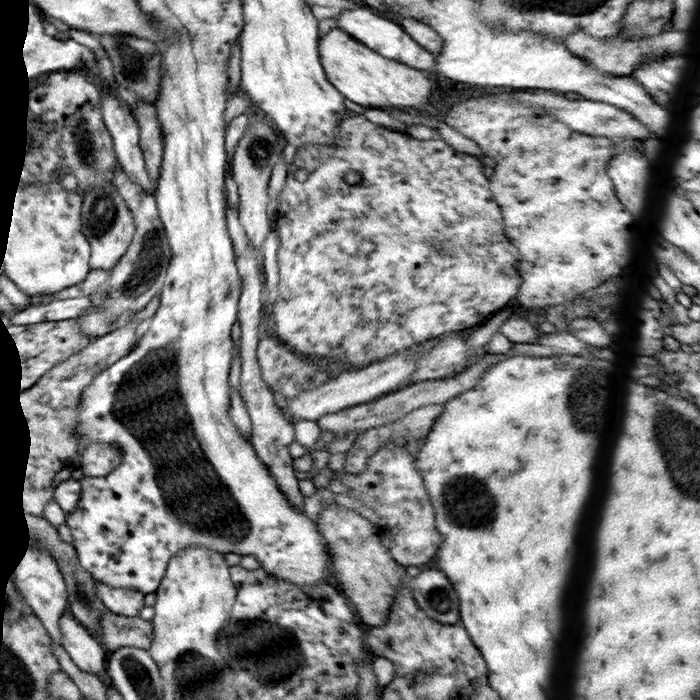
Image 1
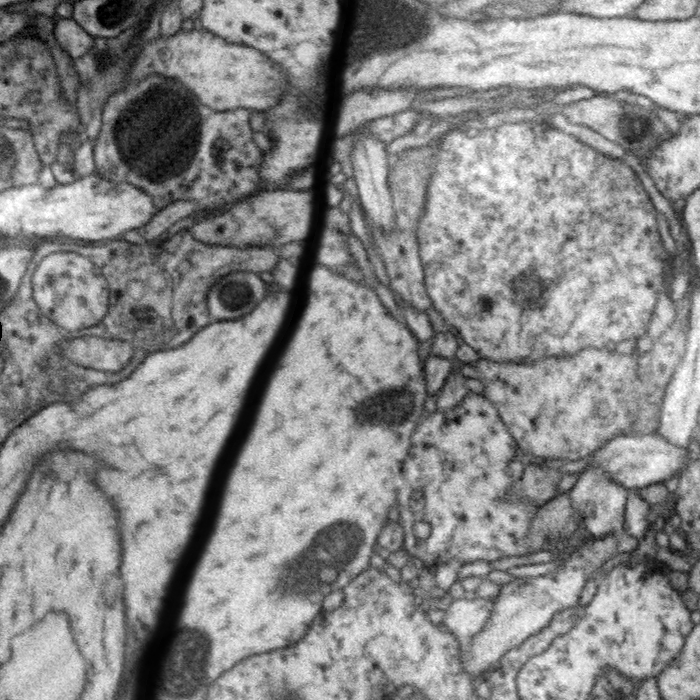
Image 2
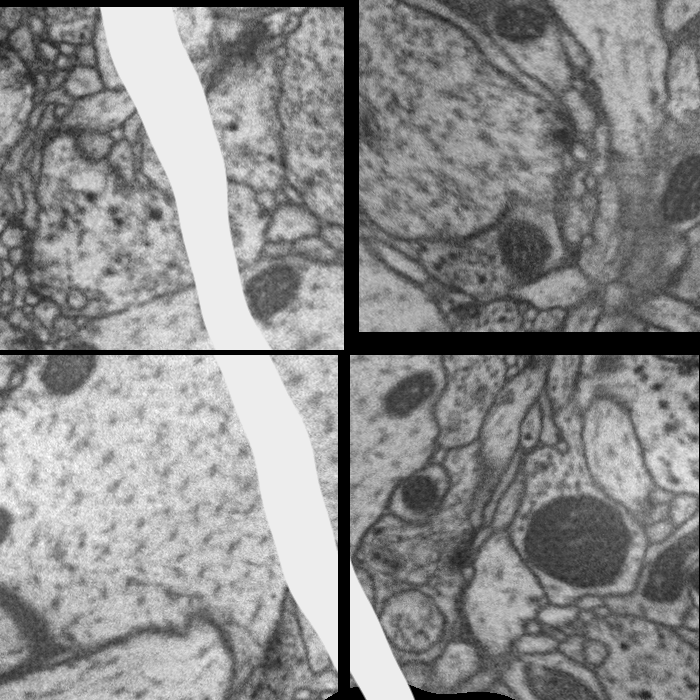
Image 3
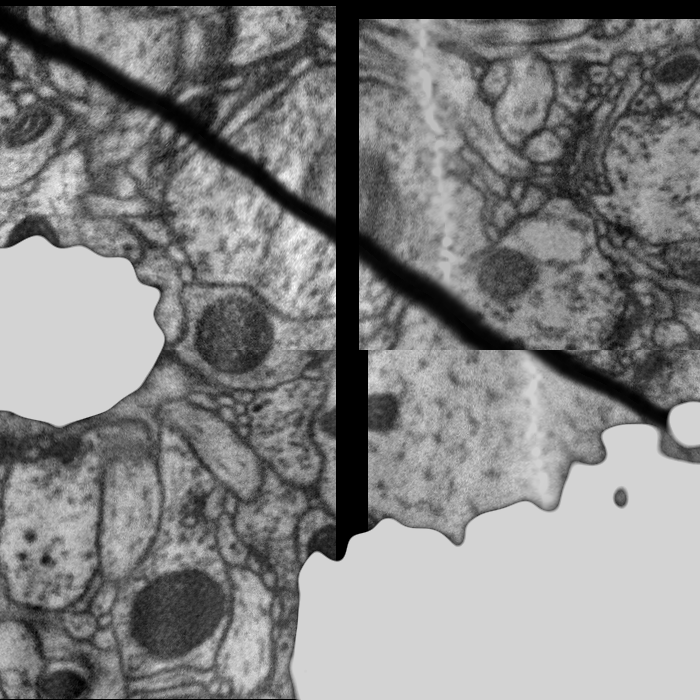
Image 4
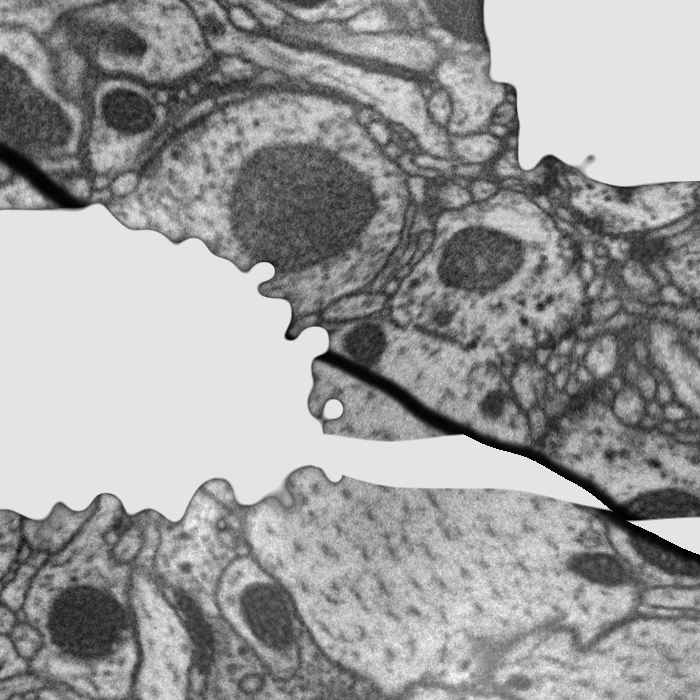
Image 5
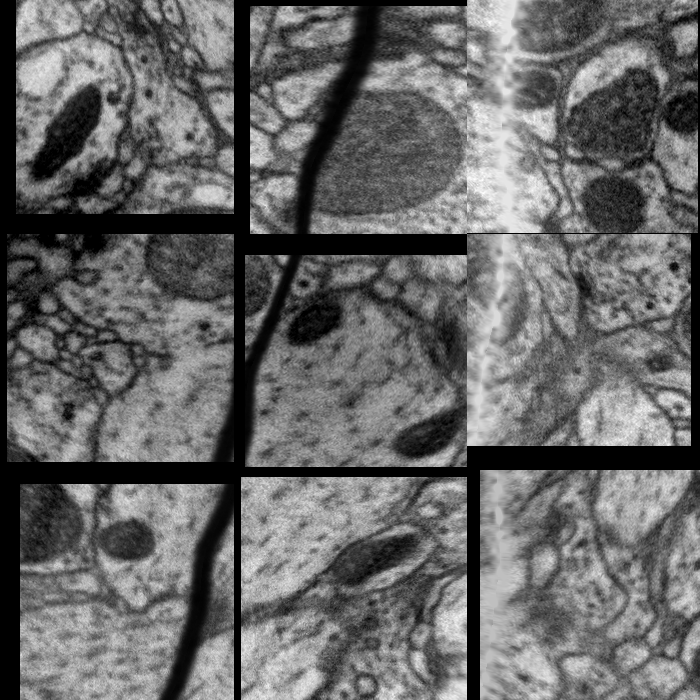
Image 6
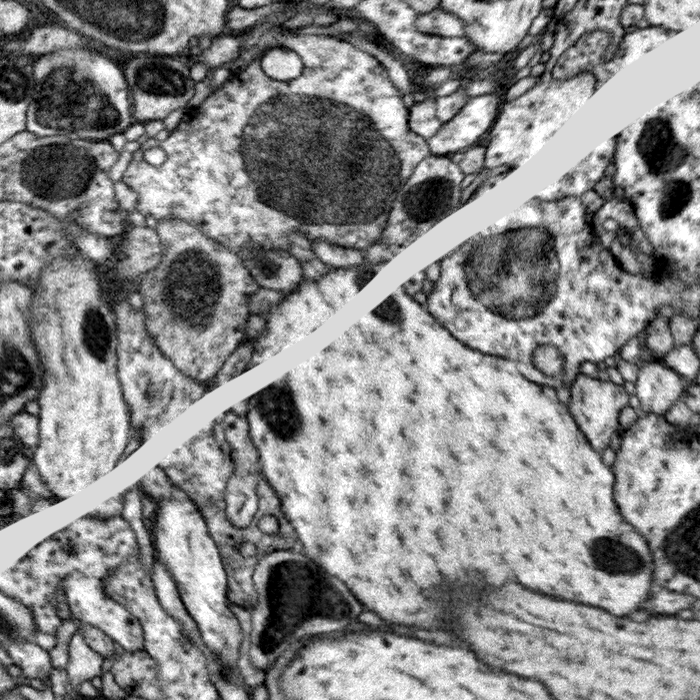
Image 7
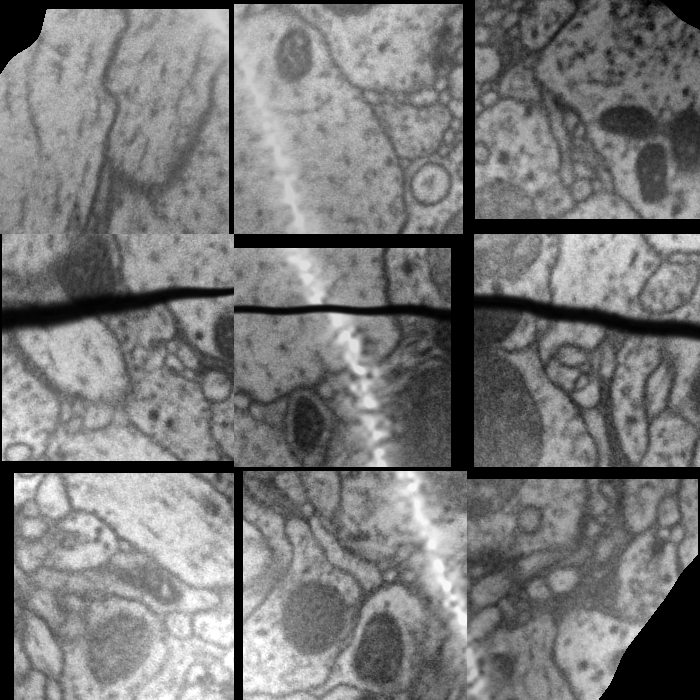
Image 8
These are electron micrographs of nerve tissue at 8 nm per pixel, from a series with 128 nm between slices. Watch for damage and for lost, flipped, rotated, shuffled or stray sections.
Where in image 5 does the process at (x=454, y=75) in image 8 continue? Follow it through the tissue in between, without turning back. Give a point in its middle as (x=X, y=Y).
(x=601, y=358)

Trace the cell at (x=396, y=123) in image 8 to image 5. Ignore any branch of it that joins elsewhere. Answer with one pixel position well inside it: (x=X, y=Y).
(x=528, y=382)

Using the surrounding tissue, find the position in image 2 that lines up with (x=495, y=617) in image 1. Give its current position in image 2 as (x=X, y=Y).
(x=227, y=362)

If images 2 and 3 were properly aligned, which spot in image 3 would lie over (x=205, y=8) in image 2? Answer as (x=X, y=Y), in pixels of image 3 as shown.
(x=684, y=481)

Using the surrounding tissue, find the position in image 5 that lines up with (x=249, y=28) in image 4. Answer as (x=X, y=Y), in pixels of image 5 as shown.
(x=169, y=49)

